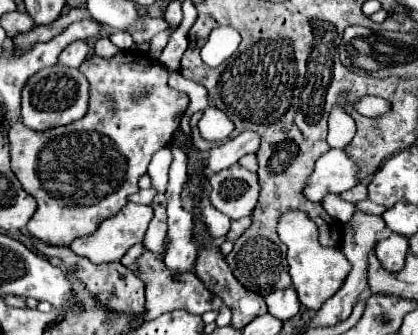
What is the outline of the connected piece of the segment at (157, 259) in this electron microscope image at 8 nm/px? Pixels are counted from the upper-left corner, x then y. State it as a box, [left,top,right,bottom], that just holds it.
[137,239,223,319]

